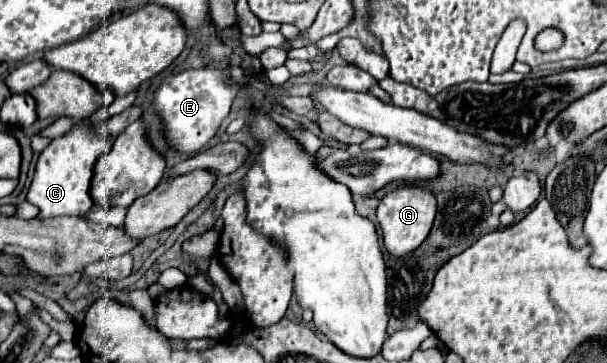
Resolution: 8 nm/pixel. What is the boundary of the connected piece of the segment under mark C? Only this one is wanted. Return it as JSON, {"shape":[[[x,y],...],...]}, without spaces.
{"shape":[[[87,119],[77,121],[69,133],[51,139],[51,143],[39,155],[35,177],[27,193],[27,201],[31,201],[41,209],[39,219],[59,217],[59,215],[81,217],[91,209],[93,199],[89,195],[89,187],[95,161],[101,153],[109,151],[113,145],[113,139],[109,135],[97,133],[97,125],[99,123],[91,123]]]}

